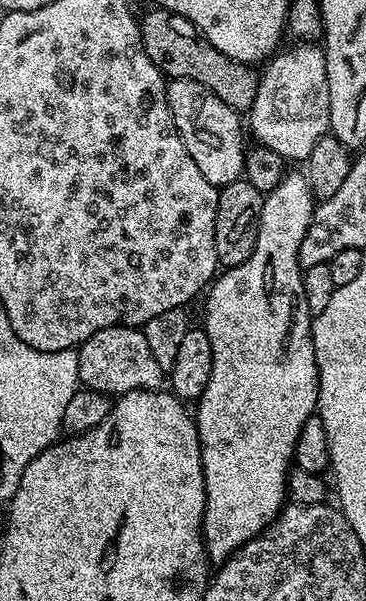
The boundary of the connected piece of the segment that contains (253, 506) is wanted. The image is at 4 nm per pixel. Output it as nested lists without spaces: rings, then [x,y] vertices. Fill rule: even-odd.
[[[286,173],[285,177],[270,194],[265,195],[265,203],[259,212],[259,236],[255,240],[255,252],[247,256],[247,260],[238,266],[230,266],[224,272],[218,273],[208,287],[205,298],[205,322],[203,329],[207,332],[207,340],[211,340],[211,380],[203,388],[201,397],[196,399],[195,421],[197,435],[201,445],[201,467],[203,468],[203,484],[205,485],[205,511],[201,534],[205,538],[205,552],[210,563],[220,564],[232,558],[233,554],[243,544],[262,534],[265,527],[273,523],[274,518],[281,513],[287,502],[285,482],[289,479],[295,444],[299,440],[299,432],[309,418],[317,414],[317,397],[319,396],[319,372],[313,347],[313,327],[309,313],[308,302],[304,297],[302,282],[303,267],[299,260],[299,244],[303,244],[303,236],[307,236],[307,228],[313,219],[315,199],[309,182],[304,173]]]

